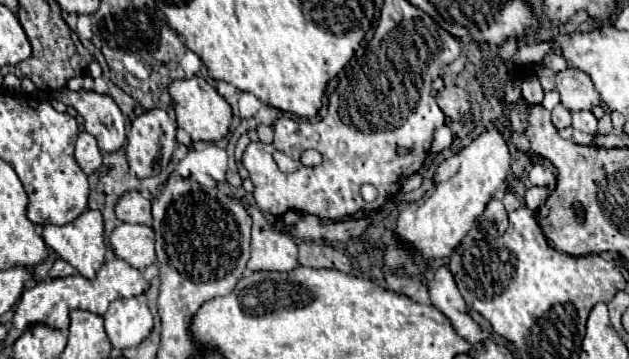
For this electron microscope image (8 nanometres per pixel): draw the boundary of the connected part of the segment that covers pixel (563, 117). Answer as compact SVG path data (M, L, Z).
M556 105L556 107L552 109L552 123L554 123L556 129L564 129L564 127L568 127L568 125L572 123L572 119L570 119L570 111L568 111L566 107L562 107L562 105Z

